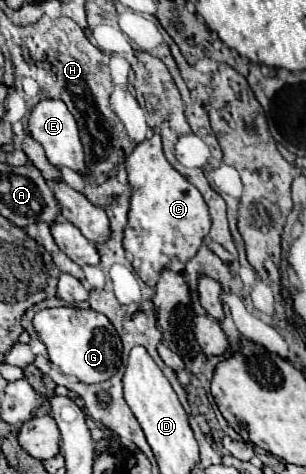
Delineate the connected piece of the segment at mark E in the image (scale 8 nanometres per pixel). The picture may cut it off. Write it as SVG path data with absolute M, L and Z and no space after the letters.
M42 99L28 121L28 131L32 133L32 137L44 147L46 157L50 161L50 165L54 167L70 167L78 173L88 173L86 161L84 161L84 147L80 141L80 133L78 133L78 125L74 121L74 115L68 111L64 101L54 101L54 99Z

